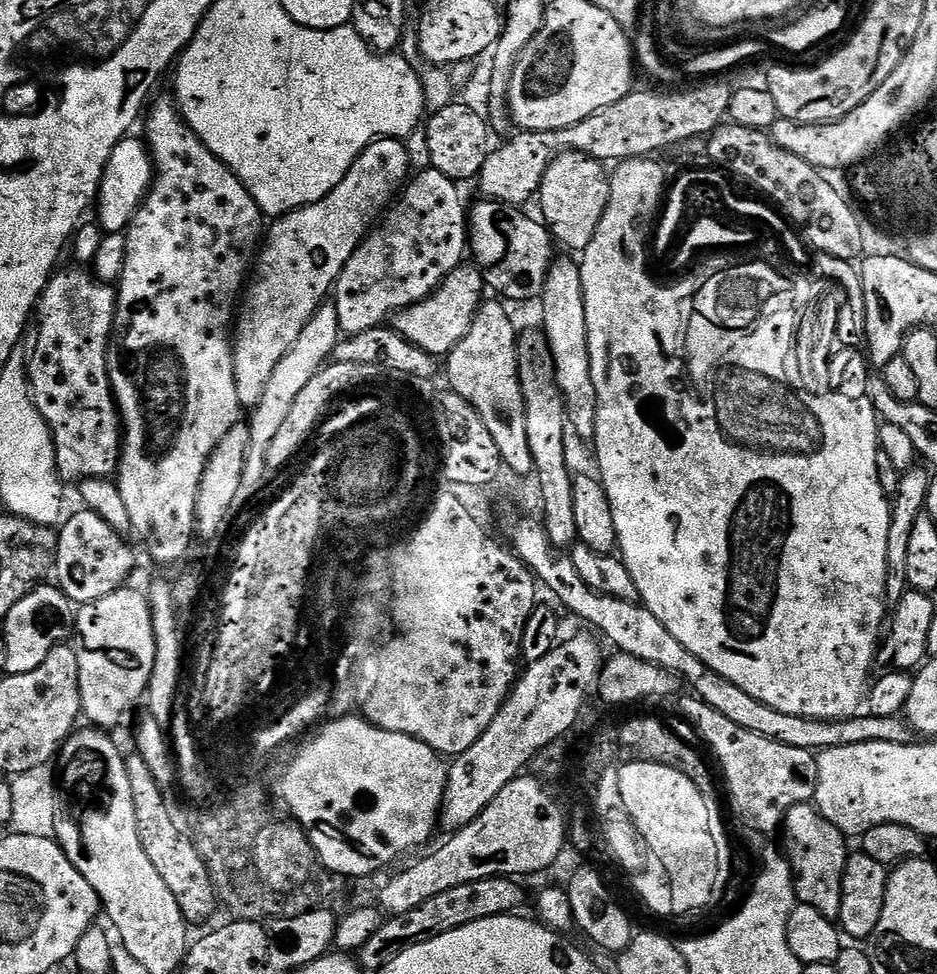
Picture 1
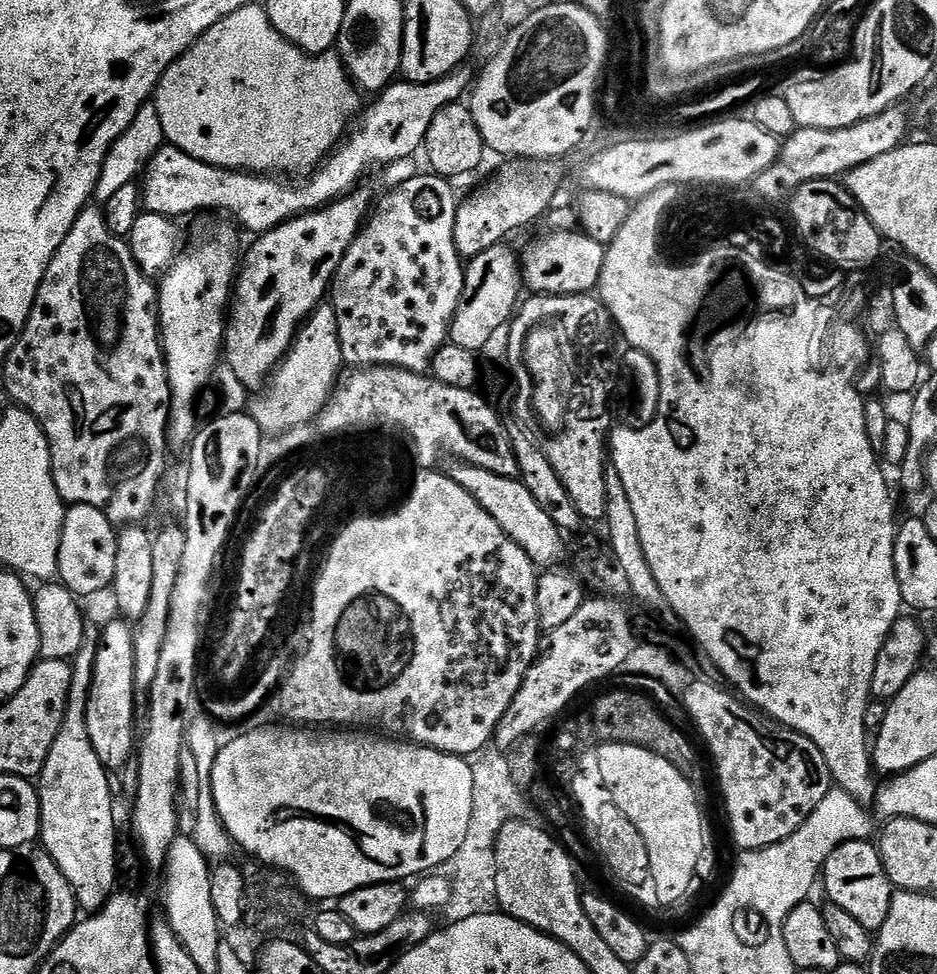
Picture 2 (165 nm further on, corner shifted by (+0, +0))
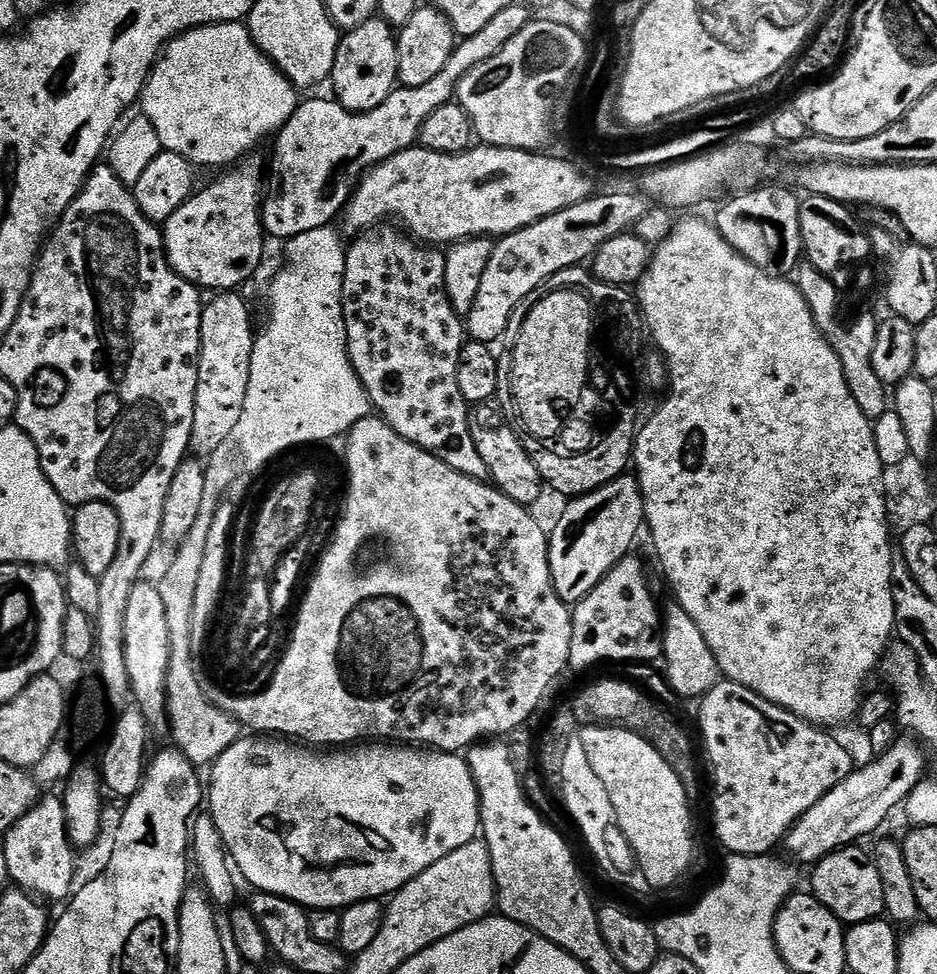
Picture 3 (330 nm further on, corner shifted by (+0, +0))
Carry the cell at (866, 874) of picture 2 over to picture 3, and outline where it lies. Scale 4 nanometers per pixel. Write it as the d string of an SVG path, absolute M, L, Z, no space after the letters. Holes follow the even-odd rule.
M860 846L840 848L837 852L830 853L826 858L816 861L811 872L811 895L826 905L845 925L858 925L885 915L884 899L882 898L882 874L878 874L878 866L876 865L875 859L873 859L869 853L867 856L867 854L860 849Z

